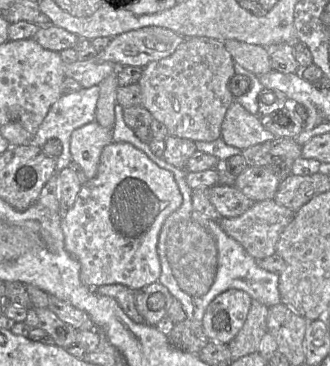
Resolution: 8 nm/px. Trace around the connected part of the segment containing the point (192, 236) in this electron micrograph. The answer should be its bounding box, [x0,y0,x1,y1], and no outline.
[112,104,279,323]

